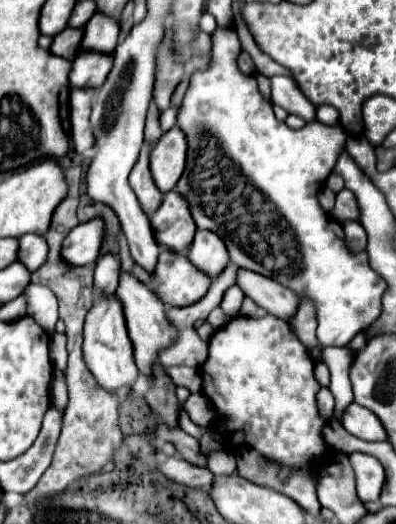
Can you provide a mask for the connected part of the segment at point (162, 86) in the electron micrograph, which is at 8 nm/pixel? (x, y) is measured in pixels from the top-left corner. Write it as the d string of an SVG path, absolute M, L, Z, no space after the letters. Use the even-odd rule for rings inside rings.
M168 29L166 41L158 57L158 75L156 75L156 87L154 87L154 99L160 109L170 107L170 97L176 85L180 83L182 75L184 75L184 67L180 63L174 63L174 59L170 59L170 29Z

